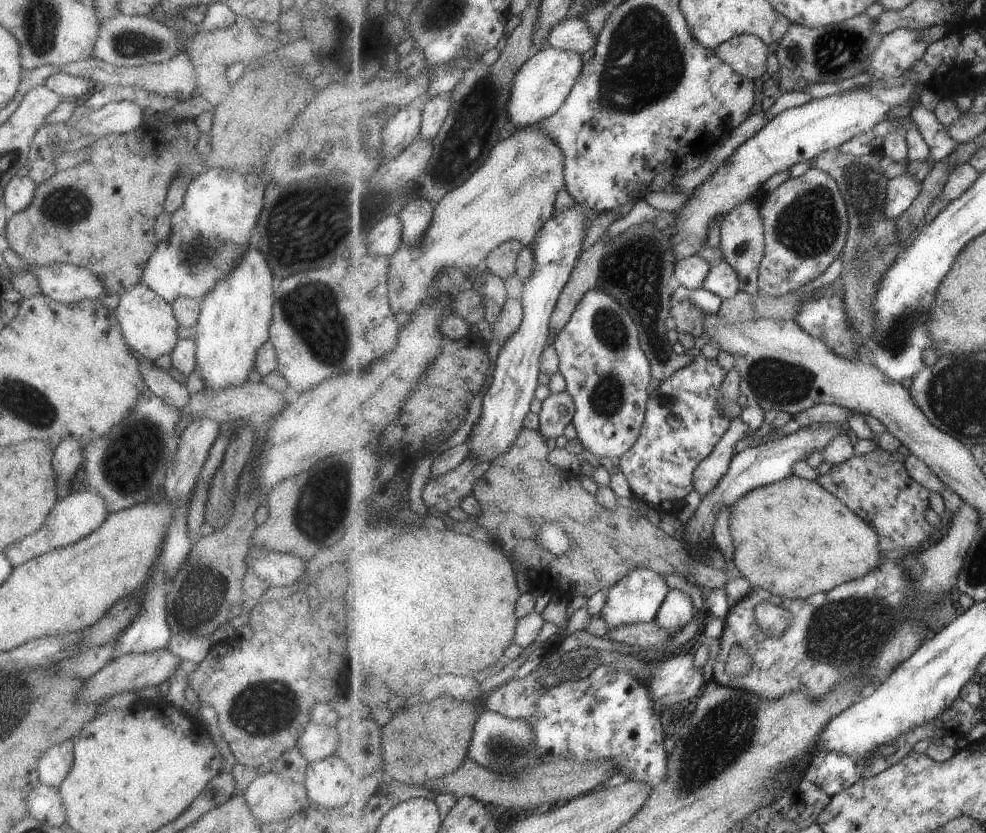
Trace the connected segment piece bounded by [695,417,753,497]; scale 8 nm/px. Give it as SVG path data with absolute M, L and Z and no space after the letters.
M741 417L733 420L731 430L720 440L715 451L699 466L695 472L695 488L702 497L710 494L728 474L735 459L736 446L740 440L753 434L752 429Z

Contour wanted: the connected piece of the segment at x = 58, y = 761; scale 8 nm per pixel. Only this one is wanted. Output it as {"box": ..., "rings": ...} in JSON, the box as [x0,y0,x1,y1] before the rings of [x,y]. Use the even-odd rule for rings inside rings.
{"box":[38,739,75,789],"rings":[[[73,739],[51,746],[38,759],[39,781],[58,789],[74,766],[73,760],[75,756],[73,750]]]}

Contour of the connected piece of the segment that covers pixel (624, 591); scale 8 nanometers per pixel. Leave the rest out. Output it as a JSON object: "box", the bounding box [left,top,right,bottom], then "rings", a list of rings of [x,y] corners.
{"box":[602,568,670,629],"rings":[[[647,568],[636,569],[608,590],[609,601],[602,616],[606,618],[610,629],[627,624],[655,621],[662,610],[662,604],[666,602],[666,596],[670,594],[670,590],[668,580],[663,574]]]}

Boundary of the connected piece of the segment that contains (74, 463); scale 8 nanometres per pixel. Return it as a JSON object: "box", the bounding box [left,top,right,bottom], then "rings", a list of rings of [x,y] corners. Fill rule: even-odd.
{"box":[52,437,84,484],"rings":[[[72,437],[62,440],[56,447],[56,454],[52,458],[52,468],[59,484],[62,483],[62,480],[66,482],[66,480],[74,478],[74,474],[78,472],[80,464],[84,460],[83,453],[84,450],[79,445],[79,442]]]}

